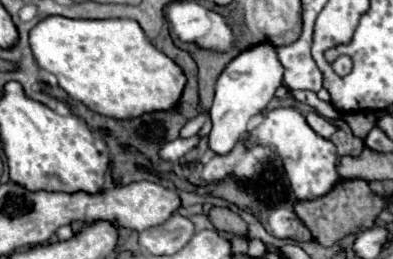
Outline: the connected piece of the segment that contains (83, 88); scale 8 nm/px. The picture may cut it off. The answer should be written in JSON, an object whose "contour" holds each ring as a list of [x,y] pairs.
{"contour":[[[51,16],[29,34],[39,68],[57,76],[59,86],[97,114],[133,120],[149,112],[175,110],[181,102],[187,76],[179,64],[159,52],[143,28],[127,18],[71,20]]]}

